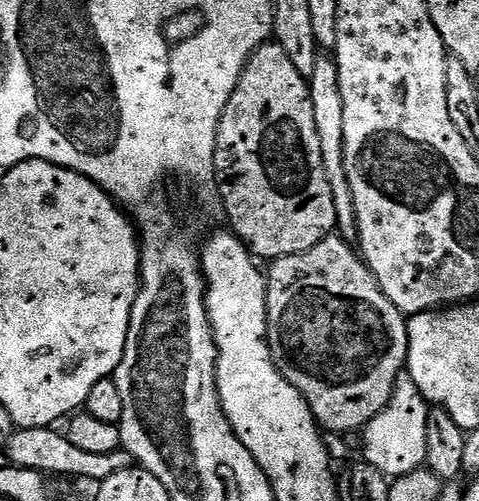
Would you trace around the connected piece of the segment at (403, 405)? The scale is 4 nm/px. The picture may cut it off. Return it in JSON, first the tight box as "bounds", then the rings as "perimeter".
{"bounds":[360,370,431,481],"perimeter":[[[403,370],[392,389],[388,405],[372,421],[368,421],[360,438],[366,444],[362,447],[361,458],[368,465],[376,465],[380,473],[387,475],[391,481],[404,477],[413,471],[426,467],[428,457],[428,413],[431,404],[420,393],[416,381],[412,381],[410,372]]]}

